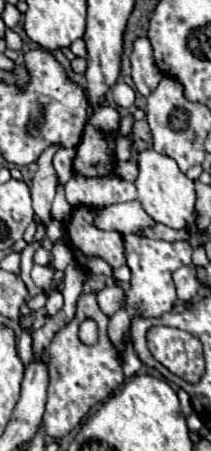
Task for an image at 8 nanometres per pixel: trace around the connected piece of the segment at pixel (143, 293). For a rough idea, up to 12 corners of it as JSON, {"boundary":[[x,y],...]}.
{"boundary":[[124,235],[132,289],[110,317],[120,343],[134,315],[172,309],[172,273],[192,263],[188,241]]}

